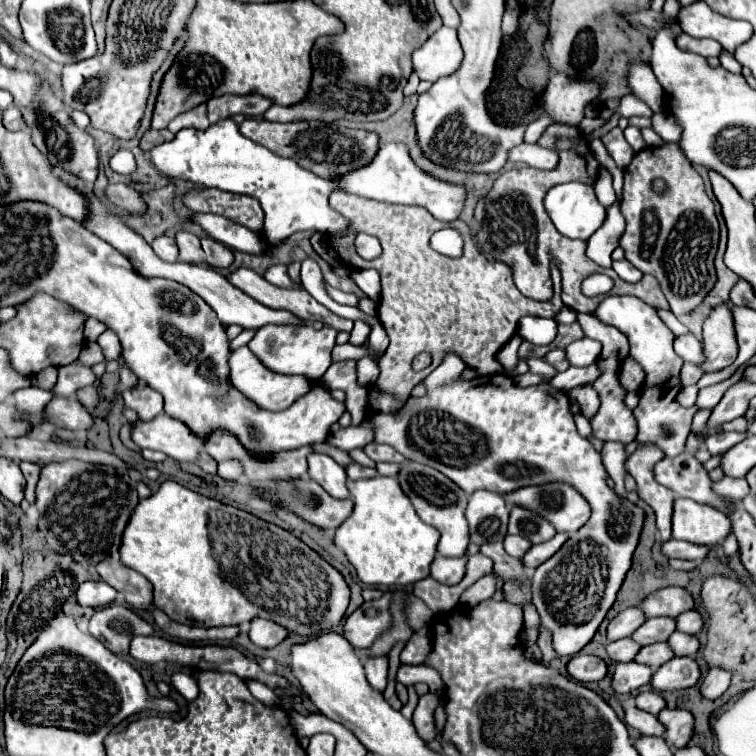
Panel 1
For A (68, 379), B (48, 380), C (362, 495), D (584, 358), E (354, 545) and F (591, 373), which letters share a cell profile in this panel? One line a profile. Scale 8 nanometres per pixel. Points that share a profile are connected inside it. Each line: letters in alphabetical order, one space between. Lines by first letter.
A
B
C E
D
F

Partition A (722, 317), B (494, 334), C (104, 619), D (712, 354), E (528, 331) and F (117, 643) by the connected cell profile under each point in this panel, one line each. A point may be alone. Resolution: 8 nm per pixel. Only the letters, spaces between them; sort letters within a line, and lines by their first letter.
A D
B
C F
E

